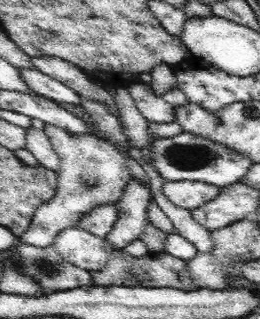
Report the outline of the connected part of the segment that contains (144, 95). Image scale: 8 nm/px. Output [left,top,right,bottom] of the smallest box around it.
[126,80,176,124]

